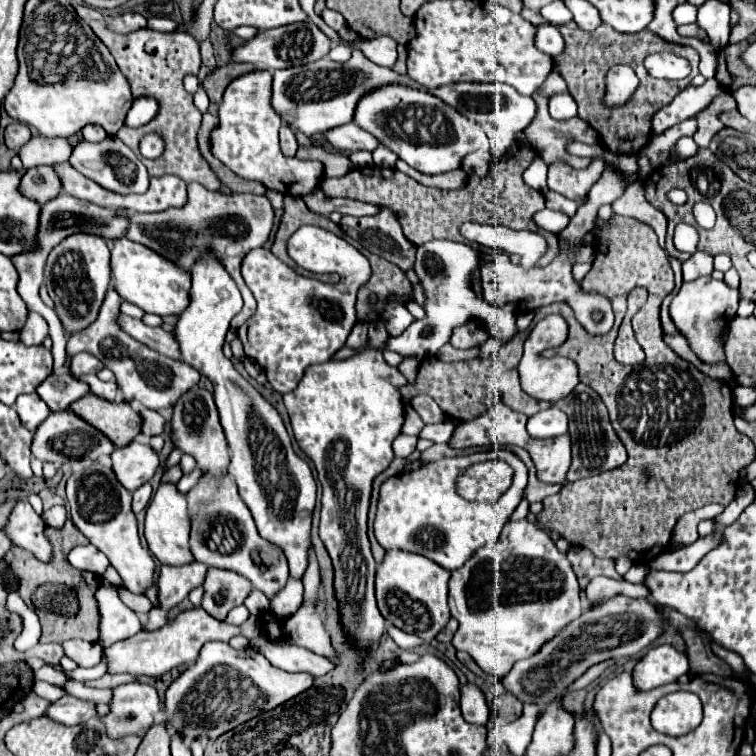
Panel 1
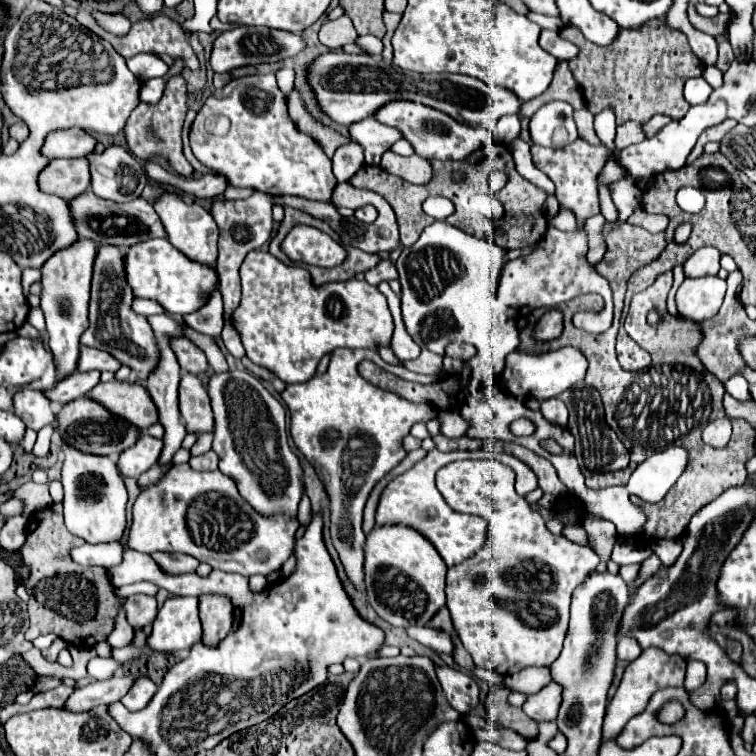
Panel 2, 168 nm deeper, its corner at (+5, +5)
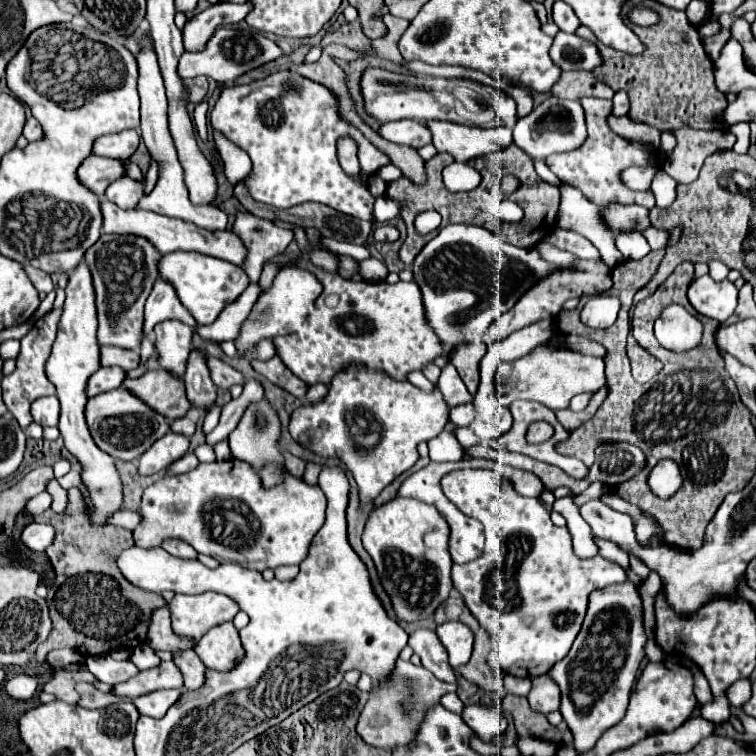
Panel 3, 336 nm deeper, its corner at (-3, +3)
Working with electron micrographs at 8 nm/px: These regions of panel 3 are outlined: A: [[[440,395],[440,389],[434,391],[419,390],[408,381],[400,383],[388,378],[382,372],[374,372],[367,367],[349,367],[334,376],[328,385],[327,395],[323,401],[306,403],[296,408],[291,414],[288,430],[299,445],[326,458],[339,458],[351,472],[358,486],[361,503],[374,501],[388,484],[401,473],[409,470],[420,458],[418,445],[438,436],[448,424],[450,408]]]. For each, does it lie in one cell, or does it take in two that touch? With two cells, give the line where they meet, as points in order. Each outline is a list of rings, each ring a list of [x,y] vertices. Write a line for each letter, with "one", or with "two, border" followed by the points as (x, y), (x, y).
A: one

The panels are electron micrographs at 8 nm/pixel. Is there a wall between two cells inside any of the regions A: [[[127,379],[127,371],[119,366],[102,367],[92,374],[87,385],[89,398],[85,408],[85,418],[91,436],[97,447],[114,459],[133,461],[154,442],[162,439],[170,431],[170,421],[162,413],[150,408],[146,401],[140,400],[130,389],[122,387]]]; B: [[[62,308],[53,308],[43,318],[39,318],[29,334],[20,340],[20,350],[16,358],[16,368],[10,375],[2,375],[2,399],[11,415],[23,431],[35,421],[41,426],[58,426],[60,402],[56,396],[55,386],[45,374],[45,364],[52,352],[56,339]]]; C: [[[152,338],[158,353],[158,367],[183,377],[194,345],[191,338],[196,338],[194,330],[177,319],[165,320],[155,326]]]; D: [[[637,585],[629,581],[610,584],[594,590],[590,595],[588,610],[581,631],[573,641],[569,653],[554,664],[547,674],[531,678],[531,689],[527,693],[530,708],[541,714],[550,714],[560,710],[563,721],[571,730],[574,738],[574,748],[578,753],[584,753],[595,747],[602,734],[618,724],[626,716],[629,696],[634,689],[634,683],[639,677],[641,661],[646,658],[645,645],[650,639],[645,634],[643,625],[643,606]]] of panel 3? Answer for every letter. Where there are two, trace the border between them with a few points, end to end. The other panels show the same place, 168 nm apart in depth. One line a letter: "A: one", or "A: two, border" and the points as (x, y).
A: two, border (121, 387), (103, 391), (89, 398)
B: two, border (55, 395), (41, 396), (30, 406), (30, 413), (34, 420)
C: one
D: two, border (547, 673), (559, 688), (560, 709)

